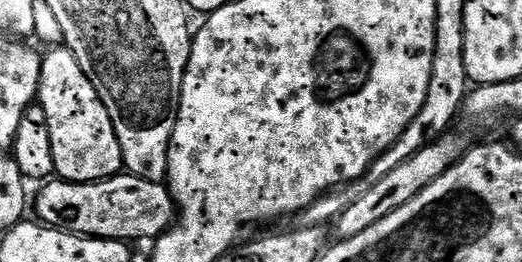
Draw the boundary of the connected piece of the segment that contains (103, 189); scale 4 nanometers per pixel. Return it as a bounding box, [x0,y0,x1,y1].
[33,173,177,241]

